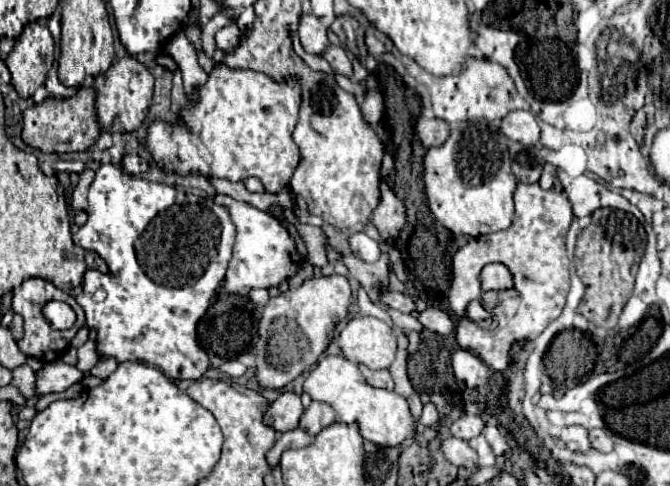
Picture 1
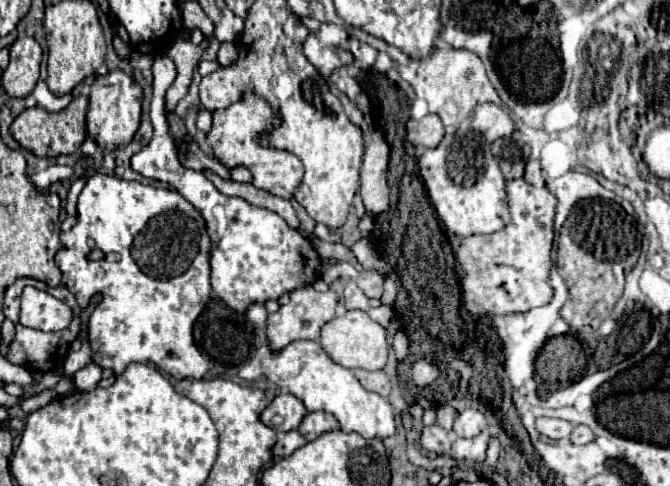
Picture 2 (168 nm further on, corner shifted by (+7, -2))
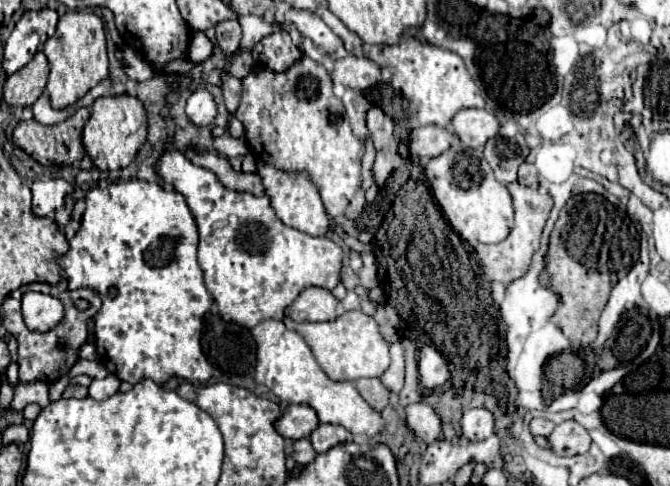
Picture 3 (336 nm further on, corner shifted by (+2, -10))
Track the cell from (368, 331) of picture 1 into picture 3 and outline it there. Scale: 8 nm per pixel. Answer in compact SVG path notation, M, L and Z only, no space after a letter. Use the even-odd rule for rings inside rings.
M345 311L333 321L296 323L284 317L287 328L297 329L311 347L317 363L333 381L357 381L361 377L381 377L389 367L389 345L383 341L377 323L363 311Z

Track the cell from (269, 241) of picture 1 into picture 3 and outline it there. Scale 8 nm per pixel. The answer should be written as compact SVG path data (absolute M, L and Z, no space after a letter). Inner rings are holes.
M165 153L157 161L157 173L185 197L197 229L199 229L199 265L205 273L205 285L219 307L219 315L225 321L239 323L245 329L253 329L265 319L283 319L287 305L309 285L333 289L341 281L343 249L329 237L311 237L293 227L287 227L271 209L269 197L263 193L255 197L247 191L231 191L221 185L217 175L209 169L193 165L183 153Z

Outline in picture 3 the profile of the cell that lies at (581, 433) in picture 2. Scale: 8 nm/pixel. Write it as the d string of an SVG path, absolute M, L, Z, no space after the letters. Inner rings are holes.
M563 421L559 423L553 433L547 437L551 451L561 457L573 457L585 453L591 445L591 437L583 425L577 421Z

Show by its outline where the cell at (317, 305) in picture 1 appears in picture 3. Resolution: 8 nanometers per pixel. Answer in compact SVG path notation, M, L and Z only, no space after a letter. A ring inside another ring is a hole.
M307 287L299 293L299 299L291 303L289 317L297 323L301 321L333 321L337 317L337 299L331 291L323 287Z

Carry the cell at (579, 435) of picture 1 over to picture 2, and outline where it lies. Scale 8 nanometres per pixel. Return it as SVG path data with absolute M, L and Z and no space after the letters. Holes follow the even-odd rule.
M540 417L540 419L536 419L536 429L542 435L546 435L548 439L568 441L570 439L570 431L574 427L568 421L562 421L562 419L546 419L546 417Z

